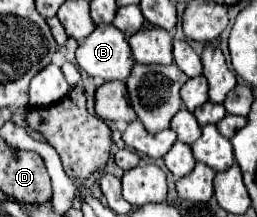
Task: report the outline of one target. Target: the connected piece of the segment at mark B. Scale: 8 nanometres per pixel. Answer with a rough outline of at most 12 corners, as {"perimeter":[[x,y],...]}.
{"perimeter":[[98,25],[76,49],[90,77],[125,81],[128,39]]}

